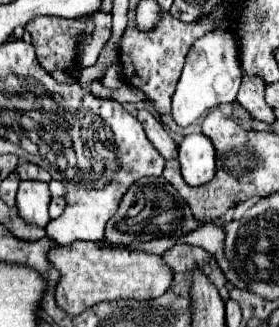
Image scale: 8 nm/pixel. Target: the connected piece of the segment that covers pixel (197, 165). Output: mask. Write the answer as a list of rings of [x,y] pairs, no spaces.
[[[191,134],[179,146],[181,174],[189,186],[207,184],[215,176],[215,148],[205,134]]]

